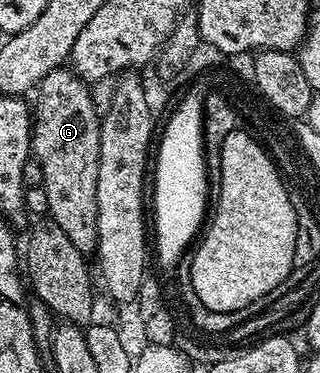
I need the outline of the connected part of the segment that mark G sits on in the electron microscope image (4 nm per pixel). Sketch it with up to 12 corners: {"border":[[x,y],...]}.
{"border":[[47,73],[31,155],[48,218],[92,256],[101,119],[90,84]]}

